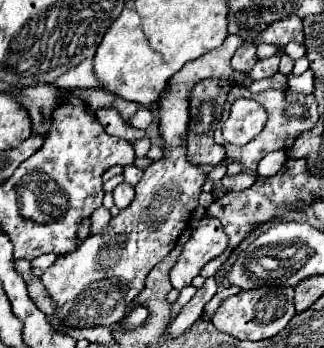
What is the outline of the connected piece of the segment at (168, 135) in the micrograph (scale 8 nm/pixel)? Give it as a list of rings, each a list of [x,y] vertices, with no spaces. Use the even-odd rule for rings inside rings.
[[[288,16],[284,20],[272,22],[258,40],[240,40],[240,36],[228,36],[220,48],[188,62],[172,80],[168,80],[168,90],[162,94],[158,104],[158,124],[164,142],[164,156],[154,160],[146,170],[142,180],[136,184],[136,196],[128,208],[111,218],[107,228],[98,234],[90,234],[74,252],[58,256],[58,260],[42,274],[42,282],[50,292],[52,300],[58,304],[56,322],[52,324],[58,332],[64,328],[88,328],[88,326],[112,326],[120,320],[128,304],[142,292],[146,274],[156,266],[176,244],[180,234],[188,228],[192,212],[198,208],[198,196],[202,194],[202,184],[208,178],[200,166],[194,166],[186,158],[184,132],[188,132],[188,100],[194,84],[204,78],[224,78],[235,83],[248,81],[243,72],[230,68],[230,52],[242,44],[256,45],[258,42],[285,46],[288,42],[304,42],[302,18]]]

